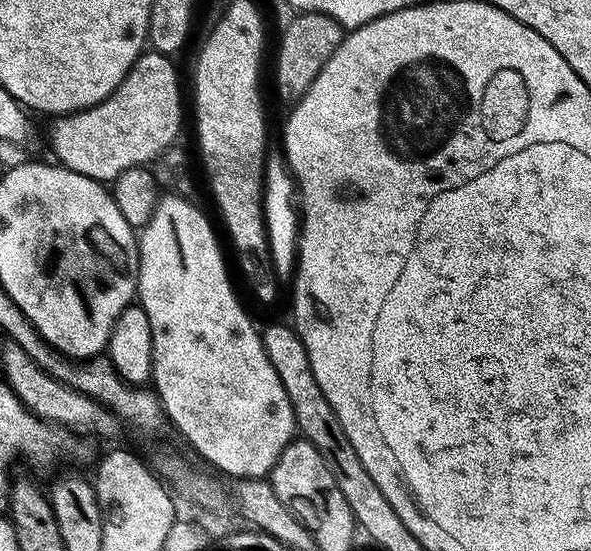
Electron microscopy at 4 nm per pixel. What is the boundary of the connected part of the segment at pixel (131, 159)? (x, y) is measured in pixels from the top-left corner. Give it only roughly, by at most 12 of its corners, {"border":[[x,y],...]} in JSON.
{"border":[[145,50],[51,120],[55,162],[108,185],[177,142],[180,79]]}

